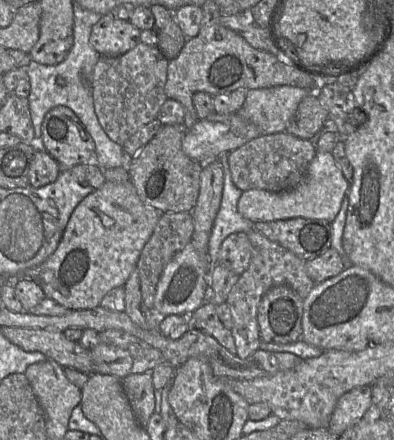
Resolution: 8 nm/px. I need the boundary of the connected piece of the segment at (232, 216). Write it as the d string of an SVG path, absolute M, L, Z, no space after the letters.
M227 156L220 158L224 170L224 185L220 208L211 230L208 244L208 258L210 264L217 264L218 254L222 242L231 234L248 232L254 223L244 218L237 209L238 200L242 195L232 181Z

